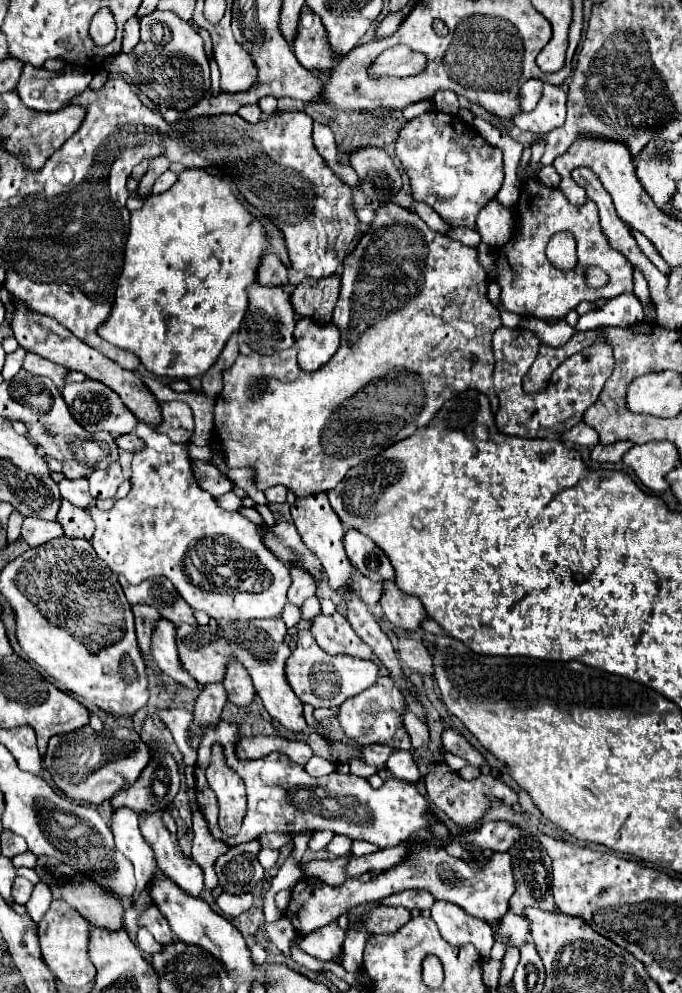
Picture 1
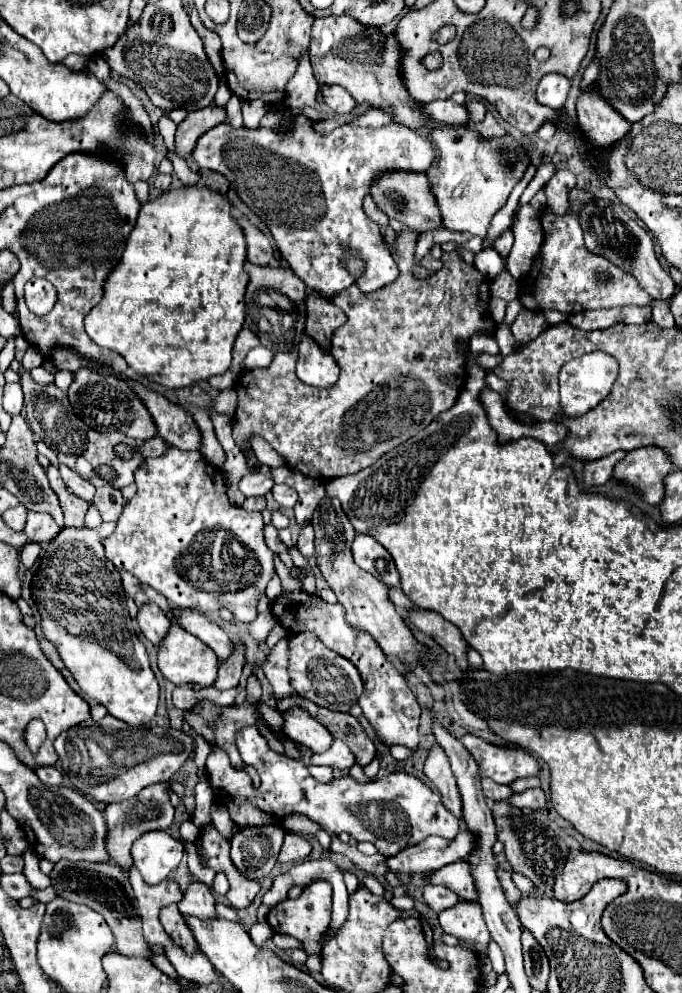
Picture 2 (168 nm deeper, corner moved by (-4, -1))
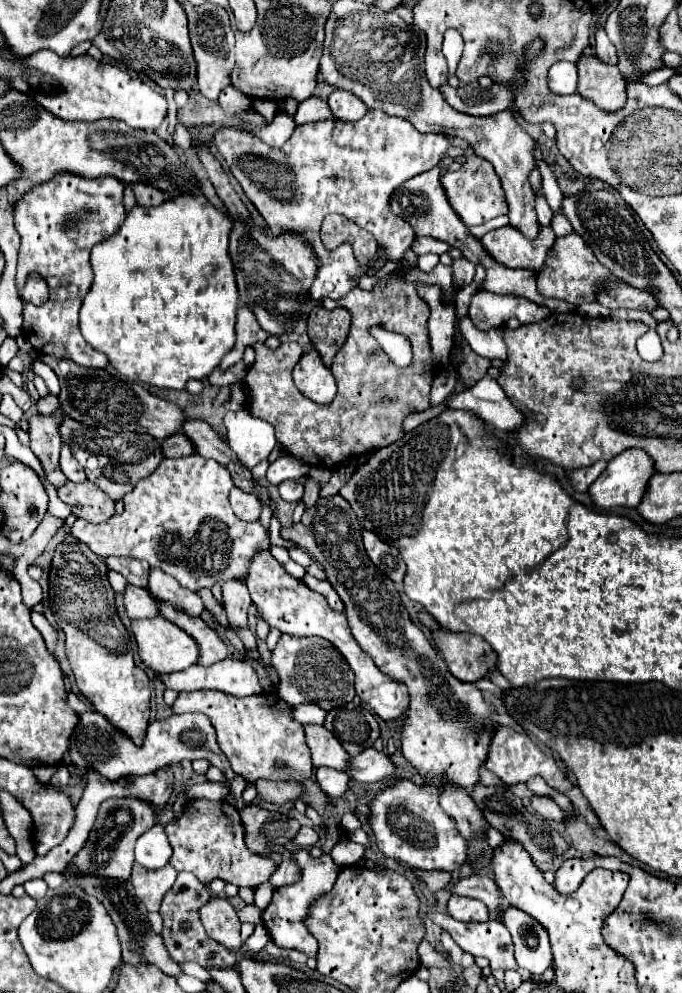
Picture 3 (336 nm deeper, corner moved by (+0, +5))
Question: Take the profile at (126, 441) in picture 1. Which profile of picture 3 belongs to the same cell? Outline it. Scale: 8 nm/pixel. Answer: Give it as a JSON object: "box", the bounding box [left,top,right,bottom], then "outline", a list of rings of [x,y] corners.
{"box":[162,431,196,457],"outline":[[[182,431],[174,433],[166,441],[162,441],[162,449],[164,449],[166,457],[188,457],[188,455],[196,453],[194,443]]]}

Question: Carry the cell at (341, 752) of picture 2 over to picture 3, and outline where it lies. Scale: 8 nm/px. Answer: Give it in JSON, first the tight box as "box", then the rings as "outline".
{"box":[348,747,396,783],"outline":[[[374,747],[360,753],[360,757],[352,757],[352,773],[348,777],[358,783],[378,783],[390,781],[396,773],[396,765],[384,751],[376,751]]]}

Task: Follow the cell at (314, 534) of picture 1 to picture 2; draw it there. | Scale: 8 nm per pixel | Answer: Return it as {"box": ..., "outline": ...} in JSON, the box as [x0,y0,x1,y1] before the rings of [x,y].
{"box":[312,509,424,667],"outline":[[[340,509],[340,517],[336,519],[322,519],[322,517],[312,519],[312,527],[316,531],[316,565],[322,571],[330,589],[336,593],[338,603],[346,609],[348,623],[352,623],[352,627],[360,627],[362,631],[370,633],[378,641],[378,645],[382,647],[388,659],[396,663],[404,663],[404,665],[412,663],[410,667],[420,667],[424,645],[414,641],[402,615],[396,611],[396,607],[388,599],[388,587],[380,583],[374,575],[356,567],[352,559],[350,545],[352,545],[352,539],[356,537],[356,531],[350,525],[344,511]]]}

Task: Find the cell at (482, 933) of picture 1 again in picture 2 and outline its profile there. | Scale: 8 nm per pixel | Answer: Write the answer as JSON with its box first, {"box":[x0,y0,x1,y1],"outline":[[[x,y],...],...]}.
{"box":[438,901,492,959],"outline":[[[468,901],[456,903],[454,907],[444,909],[438,915],[438,921],[446,933],[454,935],[462,943],[474,945],[480,957],[486,959],[486,949],[492,937],[488,935],[482,909],[478,903],[468,903]]]}

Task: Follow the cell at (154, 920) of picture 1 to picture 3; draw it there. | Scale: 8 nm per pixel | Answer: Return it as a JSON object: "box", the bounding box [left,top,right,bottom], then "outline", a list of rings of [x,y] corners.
{"box":[160,871,236,969],"outline":[[[180,871],[176,877],[176,883],[172,885],[172,889],[164,895],[162,905],[160,905],[160,915],[164,921],[162,927],[162,939],[166,949],[172,953],[174,961],[178,963],[186,963],[186,961],[196,961],[206,969],[230,969],[236,963],[234,953],[228,953],[228,949],[224,949],[220,943],[212,941],[206,931],[204,925],[200,921],[200,907],[206,905],[212,899],[210,891],[206,885],[200,885],[200,881],[196,881],[196,877],[188,871]]]}

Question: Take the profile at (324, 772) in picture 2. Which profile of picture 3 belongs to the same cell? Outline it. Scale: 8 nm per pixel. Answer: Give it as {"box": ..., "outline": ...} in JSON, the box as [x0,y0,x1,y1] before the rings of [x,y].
{"box":[316,769,348,799],"outline":[[[316,769],[316,781],[322,793],[328,799],[342,799],[344,793],[348,791],[348,775],[346,773],[336,773],[334,769]]]}

